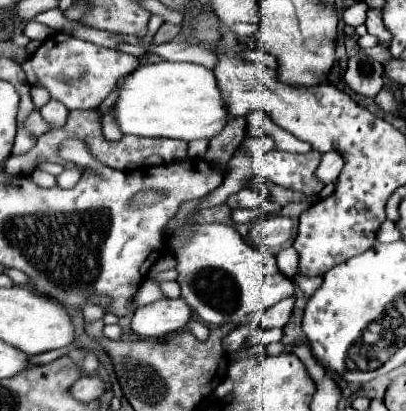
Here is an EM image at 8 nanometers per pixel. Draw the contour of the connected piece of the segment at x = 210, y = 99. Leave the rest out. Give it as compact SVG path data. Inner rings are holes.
M148 63L126 77L122 85L116 119L122 133L138 137L170 137L180 141L212 139L232 119L224 107L222 93L212 69L196 63Z

